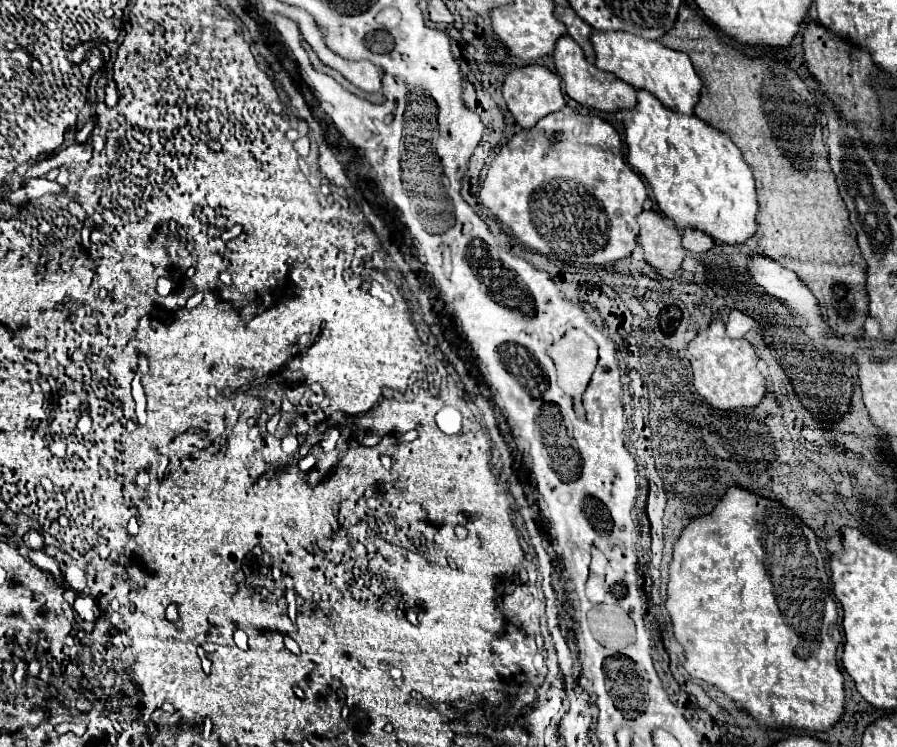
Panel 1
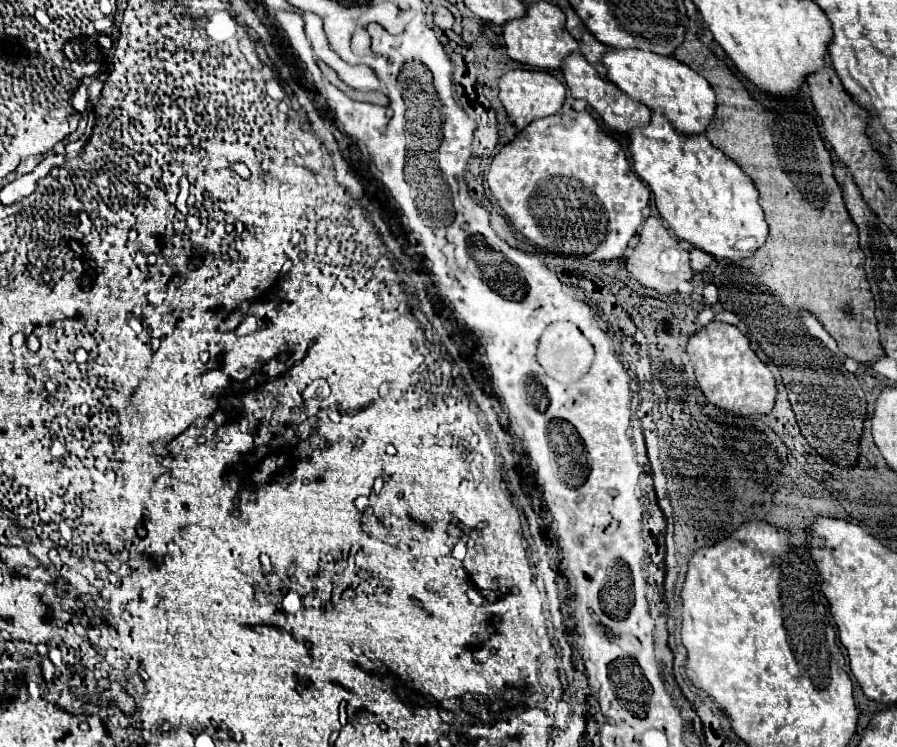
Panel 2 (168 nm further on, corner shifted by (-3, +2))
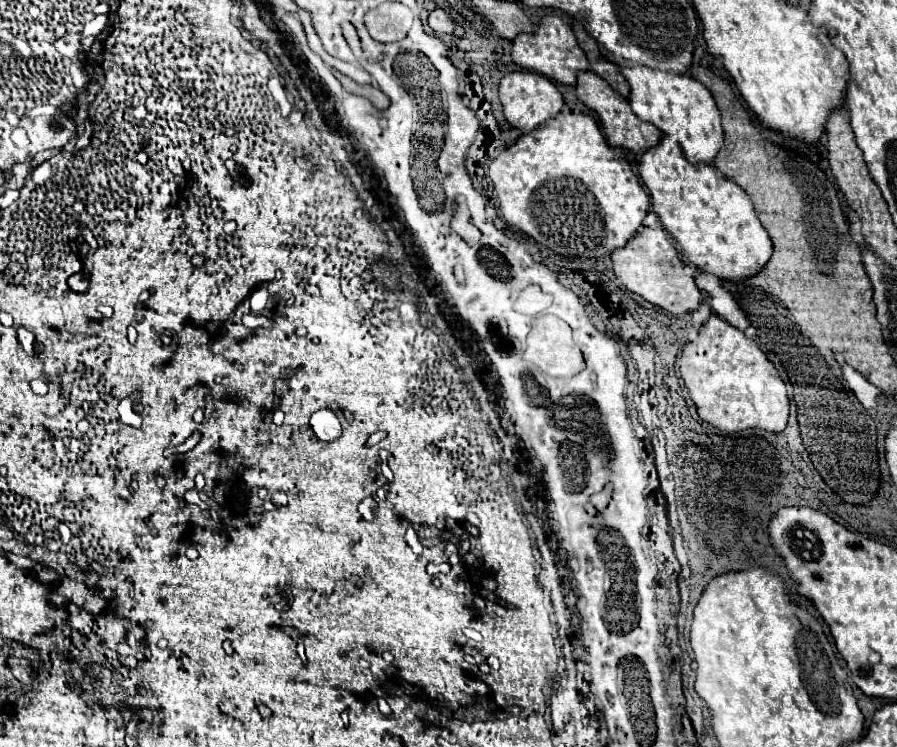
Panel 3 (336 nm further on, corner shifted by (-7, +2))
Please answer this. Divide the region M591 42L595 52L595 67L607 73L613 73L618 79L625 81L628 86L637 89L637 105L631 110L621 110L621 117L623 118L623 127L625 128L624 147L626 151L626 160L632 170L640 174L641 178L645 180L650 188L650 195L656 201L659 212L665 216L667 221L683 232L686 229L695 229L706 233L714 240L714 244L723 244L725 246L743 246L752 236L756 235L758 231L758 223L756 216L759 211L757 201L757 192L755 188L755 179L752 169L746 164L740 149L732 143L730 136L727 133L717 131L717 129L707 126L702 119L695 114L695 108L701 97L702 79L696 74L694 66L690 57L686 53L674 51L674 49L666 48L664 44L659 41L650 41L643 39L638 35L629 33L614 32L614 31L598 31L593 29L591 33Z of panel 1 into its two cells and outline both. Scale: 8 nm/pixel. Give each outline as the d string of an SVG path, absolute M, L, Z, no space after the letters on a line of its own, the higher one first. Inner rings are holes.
M593 29L591 42L595 52L595 67L613 73L634 89L652 93L661 105L676 113L695 115L703 84L686 53L674 51L659 41L643 39L625 31L609 32Z
M637 90L636 107L621 110L621 117L626 130L624 147L628 164L645 180L659 212L667 221L673 223L679 232L686 229L702 231L714 240L714 244L725 246L743 246L756 235L759 205L755 179L740 149L732 143L727 133L707 126L696 114L683 115L664 107L646 90Z

